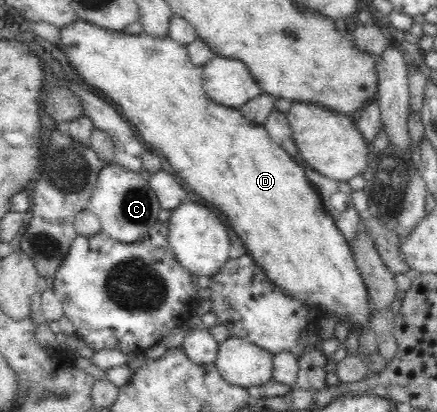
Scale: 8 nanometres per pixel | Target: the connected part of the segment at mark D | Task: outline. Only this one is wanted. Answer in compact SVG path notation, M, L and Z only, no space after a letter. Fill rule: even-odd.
M78 19L69 25L64 25L59 28L60 41L59 43L64 56L66 56L70 66L78 75L80 80L84 80L84 84L92 86L94 90L98 90L100 94L108 96L114 104L118 104L124 112L124 116L138 128L139 138L144 140L145 144L150 144L152 148L156 148L166 160L170 162L176 174L180 178L186 180L186 184L204 200L212 202L220 212L224 212L224 216L228 218L228 224L232 226L232 230L236 232L238 237L242 239L242 244L247 249L247 254L253 258L264 273L269 277L269 280L279 288L284 289L290 297L296 298L311 307L322 308L341 317L340 322L344 322L349 326L350 323L359 323L359 326L368 325L372 318L372 311L368 305L368 294L366 287L362 283L360 273L354 265L354 256L350 247L346 245L346 240L342 238L338 229L334 226L332 217L325 211L321 198L317 195L317 190L306 180L304 171L298 166L298 163L290 158L286 151L278 146L276 142L272 142L264 125L251 121L246 118L240 109L235 109L229 106L222 106L214 102L206 93L201 81L202 67L196 66L190 59L187 53L187 46L180 45L171 40L168 36L155 36L154 34L142 31L139 34L128 34L125 31L113 31L90 24L85 20Z

